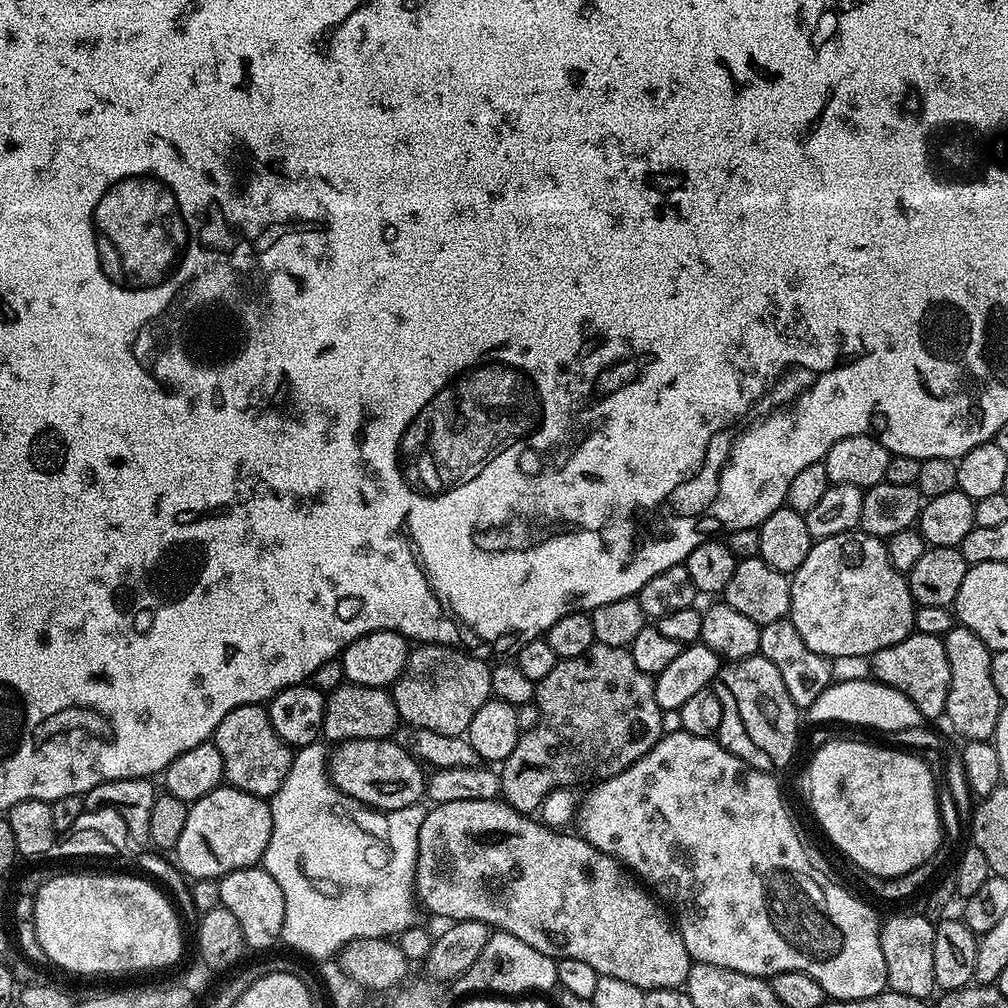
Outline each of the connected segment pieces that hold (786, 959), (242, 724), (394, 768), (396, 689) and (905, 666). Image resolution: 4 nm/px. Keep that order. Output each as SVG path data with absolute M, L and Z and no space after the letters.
M683 730L675 731L669 731L661 736L645 756L638 758L638 762L634 762L634 766L622 770L622 774L609 780L599 781L593 787L596 789L585 800L583 797L579 801L579 835L583 836L585 840L589 840L598 850L619 860L645 885L652 884L651 891L665 905L673 904L676 907L675 923L679 927L682 942L686 942L686 950L695 963L722 966L726 970L738 970L742 974L765 978L771 978L790 970L798 970L810 974L810 978L815 978L818 986L822 986L825 997L832 1000L865 1000L885 991L888 988L888 979L886 978L886 958L882 958L881 921L876 920L876 912L870 905L863 904L856 896L851 896L842 885L835 884L826 873L819 872L812 865L812 860L808 857L808 852L804 849L804 844L800 841L800 836L796 833L791 818L788 817L788 808L784 805L784 796L780 793L777 777L771 772L751 768L749 764L727 752L720 745L719 739L710 736L695 736Z
M247 704L238 706L238 710L230 710L230 714L226 714L226 718L222 718L222 722L218 722L213 730L211 743L216 744L218 754L222 754L222 770L227 787L261 798L271 798L282 782L286 782L286 774L290 774L293 749L282 742L274 726L270 726L264 704Z
M395 739L348 740L335 750L337 752L331 753L328 762L328 775L332 779L332 787L343 796L382 812L402 810L411 804L421 803L426 792L425 769Z
M417 643L408 653L404 675L390 688L401 721L412 728L464 736L474 714L492 696L492 668L488 663L487 659L445 644Z
M913 631L902 642L874 653L870 664L873 672L871 675L886 686L906 694L925 721L930 722L944 716L946 694L950 690L950 662L946 662L946 646L941 637Z

